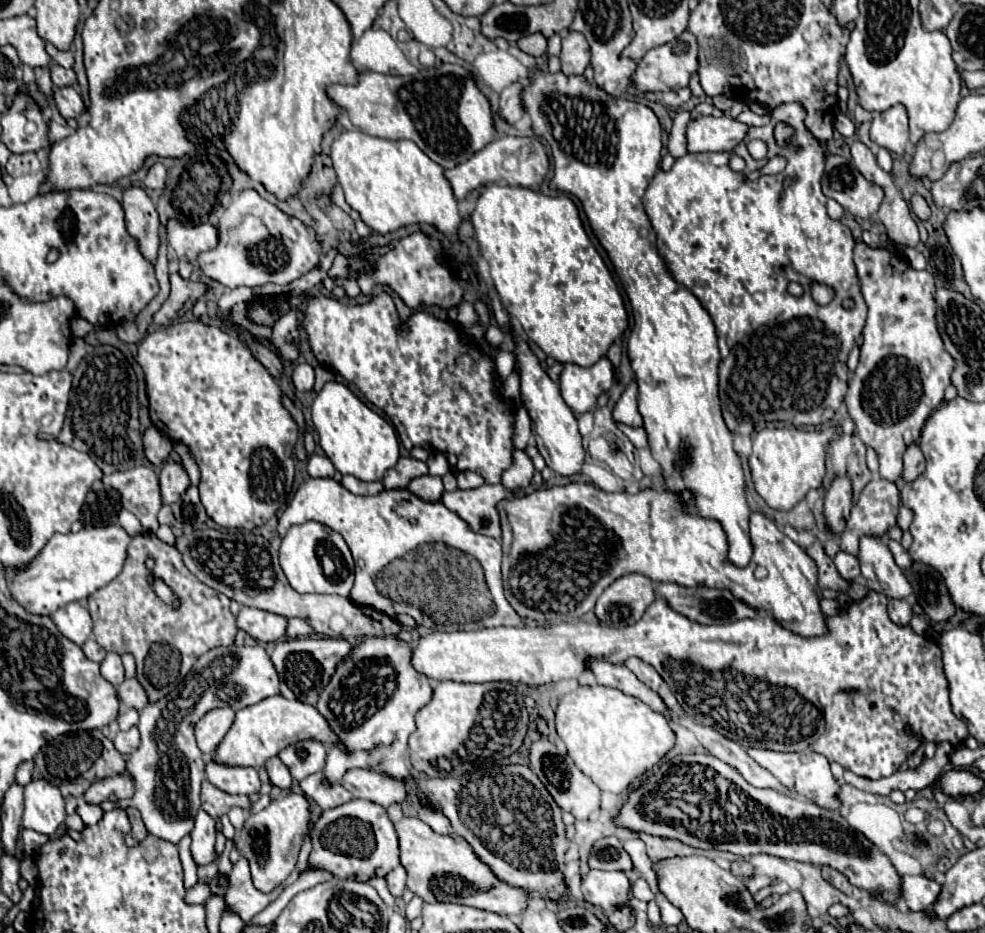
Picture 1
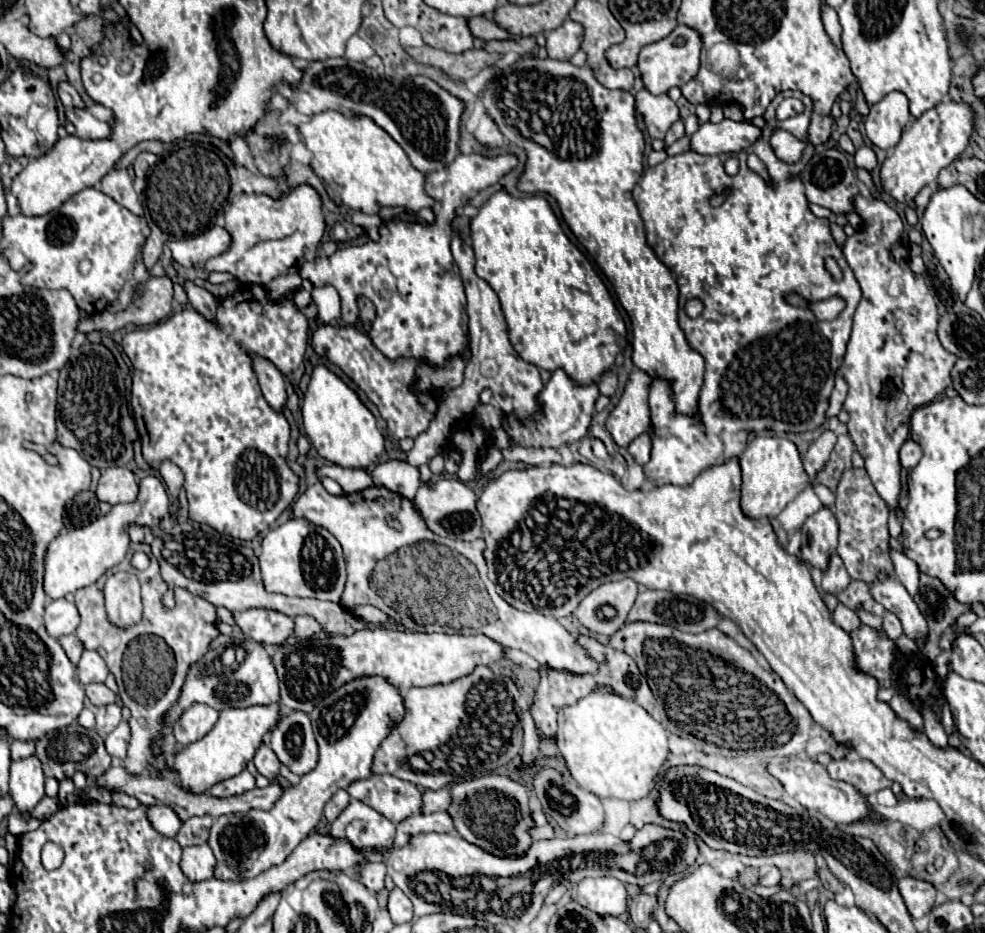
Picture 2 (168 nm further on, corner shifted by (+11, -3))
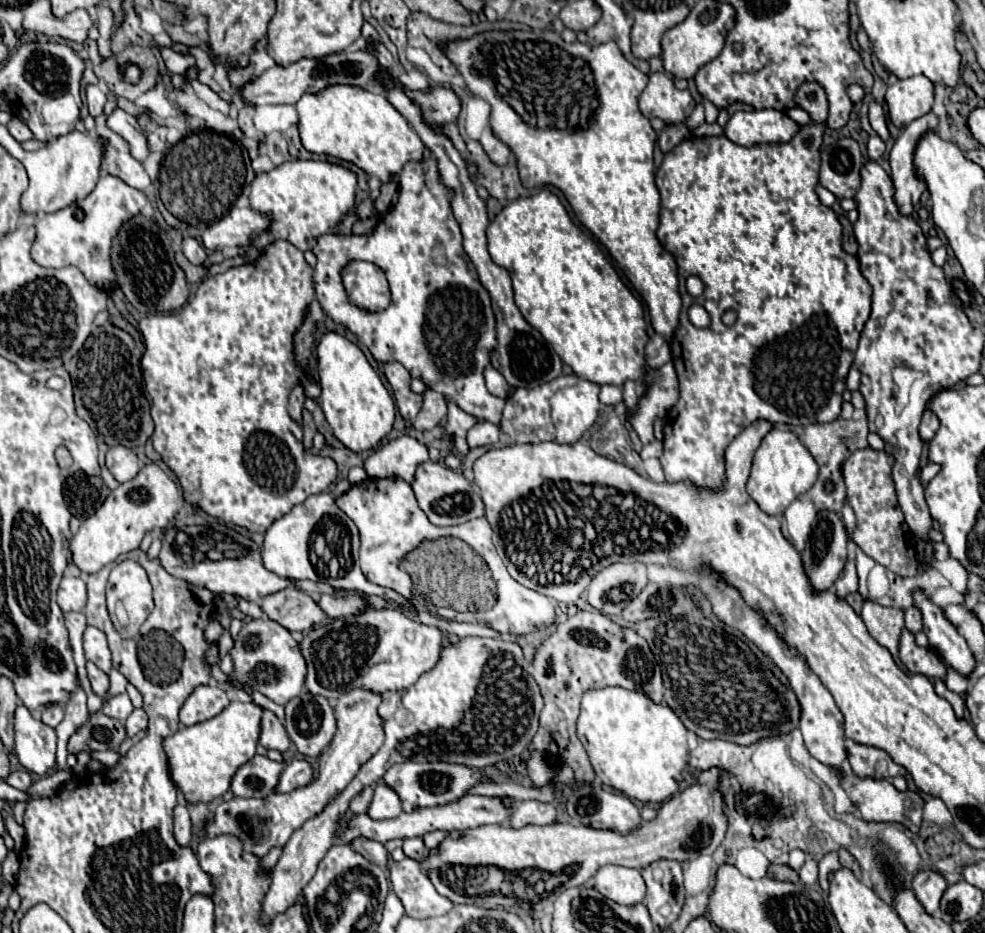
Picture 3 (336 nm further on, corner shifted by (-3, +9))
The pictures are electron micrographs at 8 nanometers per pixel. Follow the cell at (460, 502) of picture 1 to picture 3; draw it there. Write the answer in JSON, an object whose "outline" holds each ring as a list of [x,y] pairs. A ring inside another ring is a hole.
{"outline":[[[424,461],[422,465],[418,465],[414,481],[410,483],[418,507],[426,513],[426,517],[430,519],[430,523],[434,525],[458,525],[458,523],[466,523],[470,519],[476,517],[484,517],[484,503],[478,495],[478,491],[474,489],[474,485],[462,475],[462,473],[454,473],[448,467],[442,467],[444,463],[434,463],[434,461]]]}

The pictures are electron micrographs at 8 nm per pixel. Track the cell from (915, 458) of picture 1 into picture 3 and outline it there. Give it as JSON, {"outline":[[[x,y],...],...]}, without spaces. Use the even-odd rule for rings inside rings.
{"outline":[[[926,409],[926,411],[924,411],[924,417],[922,417],[922,425],[920,425],[920,435],[922,435],[922,439],[924,439],[924,441],[930,441],[930,439],[934,437],[934,433],[938,431],[938,425],[940,425],[938,417],[936,417],[930,409]]]}

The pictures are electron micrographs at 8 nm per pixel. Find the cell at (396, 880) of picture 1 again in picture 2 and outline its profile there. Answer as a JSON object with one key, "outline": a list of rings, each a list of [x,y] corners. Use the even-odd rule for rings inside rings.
{"outline":[[[368,863],[362,869],[362,883],[372,891],[378,893],[384,889],[384,877],[386,877],[386,865],[384,863]]]}

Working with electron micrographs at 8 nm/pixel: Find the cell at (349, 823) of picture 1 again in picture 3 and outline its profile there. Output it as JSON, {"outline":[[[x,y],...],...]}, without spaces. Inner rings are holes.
{"outline":[[[376,783],[374,799],[370,803],[368,815],[372,819],[394,819],[400,813],[402,813],[402,803],[400,803],[398,793],[384,783]]]}

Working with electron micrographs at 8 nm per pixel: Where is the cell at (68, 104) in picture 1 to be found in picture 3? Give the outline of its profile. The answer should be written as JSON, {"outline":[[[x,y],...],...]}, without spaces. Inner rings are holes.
{"outline":[[[116,109],[108,115],[108,127],[130,145],[130,153],[134,153],[134,159],[138,159],[140,163],[146,161],[146,157],[150,155],[150,147],[136,117],[128,115],[122,109]]]}

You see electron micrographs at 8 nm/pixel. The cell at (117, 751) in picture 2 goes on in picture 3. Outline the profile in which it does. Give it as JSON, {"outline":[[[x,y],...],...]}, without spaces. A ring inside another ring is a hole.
{"outline":[[[134,709],[130,713],[130,717],[126,719],[126,733],[128,733],[128,737],[134,737],[138,731],[142,731],[146,727],[148,727],[146,711],[144,709]]]}

